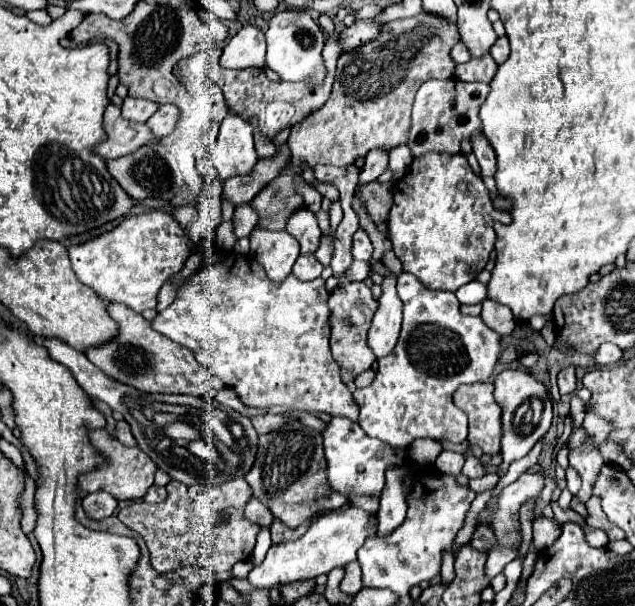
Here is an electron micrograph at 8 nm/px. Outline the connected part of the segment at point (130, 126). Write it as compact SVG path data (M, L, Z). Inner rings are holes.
M109 105L109 109L105 111L105 131L109 133L109 139L97 147L97 153L101 153L101 157L105 159L119 159L131 155L133 151L155 139L147 123L123 119L121 107L117 105Z

